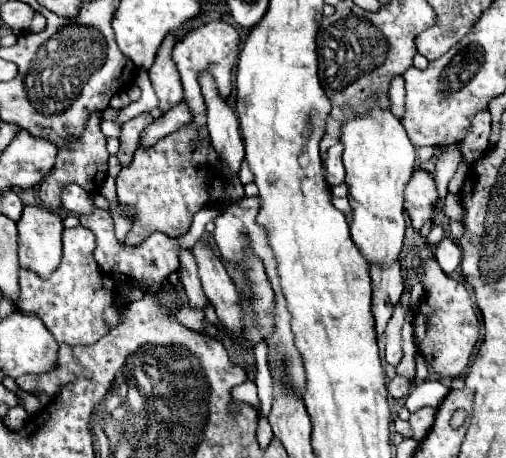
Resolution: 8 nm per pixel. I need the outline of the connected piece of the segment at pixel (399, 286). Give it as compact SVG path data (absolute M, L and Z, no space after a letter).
M394 262L390 268L376 268L376 272L370 272L370 278L372 278L374 330L378 336L382 336L388 320L392 318L394 306L400 302L404 290L400 264Z

